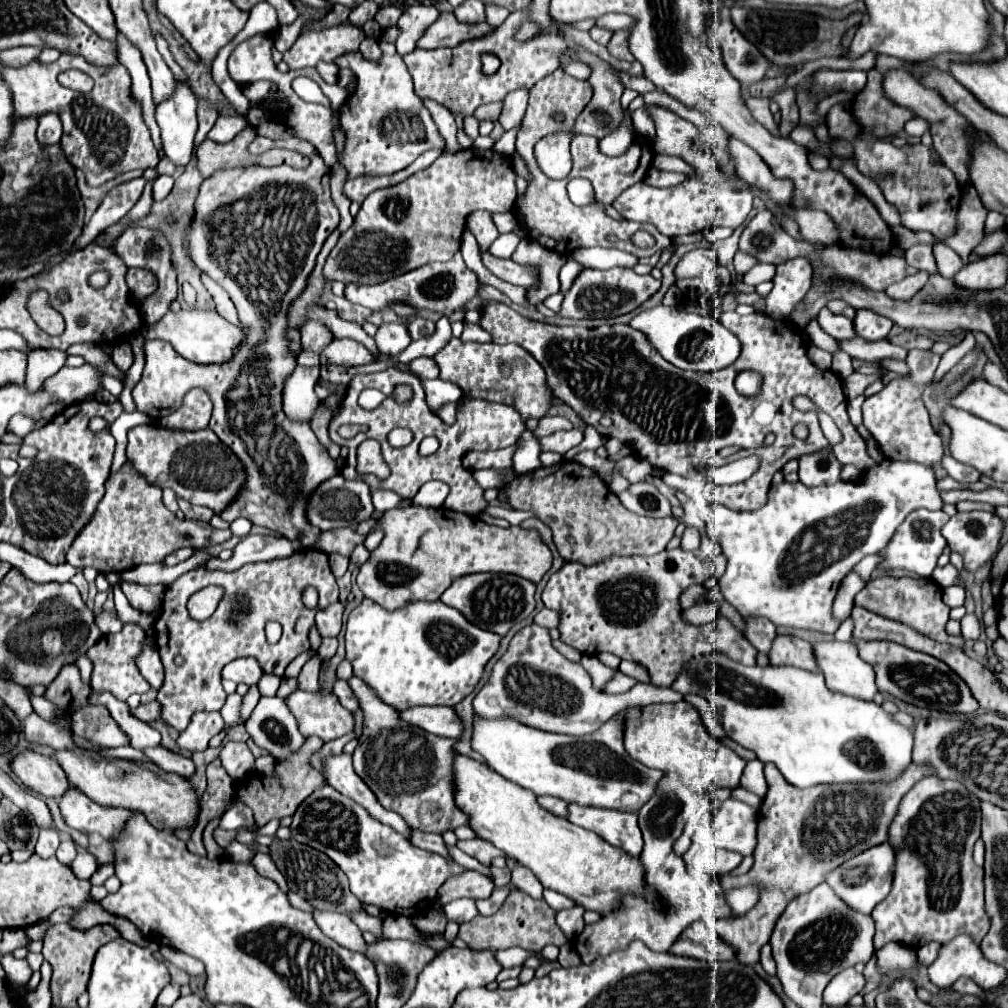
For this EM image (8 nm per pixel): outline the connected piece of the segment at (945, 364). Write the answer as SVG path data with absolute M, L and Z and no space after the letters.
M966 330L964 340L951 347L947 352L941 356L939 367L934 374L934 381L941 379L954 365L956 365L966 353L971 351L976 344L975 337L971 331Z

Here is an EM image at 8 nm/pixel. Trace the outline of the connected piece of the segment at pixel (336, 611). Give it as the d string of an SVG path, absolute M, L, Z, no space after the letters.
M338 601L316 613L316 629L318 629L320 637L334 637L340 633L342 611L344 611L344 605Z

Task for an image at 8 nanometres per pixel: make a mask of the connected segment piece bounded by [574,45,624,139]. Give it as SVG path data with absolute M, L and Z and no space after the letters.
M574 45L574 49L578 51L578 53L576 53L576 59L588 63L588 65L594 69L592 75L590 75L590 79L588 79L590 85L592 85L594 95L592 95L590 103L586 105L586 109L578 115L576 125L574 125L574 131L584 133L584 135L592 135L592 137L596 137L596 139L602 139L602 137L606 137L608 133L616 131L616 129L622 125L622 121L624 121L624 109L622 109L622 105L620 105L620 95L622 95L624 87L620 85L618 77L612 73L612 69L610 69L608 63L604 63L602 59L598 59L596 55L588 53L586 49L582 49L582 47L578 47L578 45Z

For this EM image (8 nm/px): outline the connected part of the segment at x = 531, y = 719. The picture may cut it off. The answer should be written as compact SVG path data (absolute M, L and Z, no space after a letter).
M532 623L512 637L508 651L494 665L490 681L474 697L474 711L484 719L508 717L522 725L550 733L586 735L626 707L670 701L682 701L682 695L670 687L654 687L654 683L638 683L622 695L596 691L582 665L568 661L562 653L558 653L552 647L550 631Z

